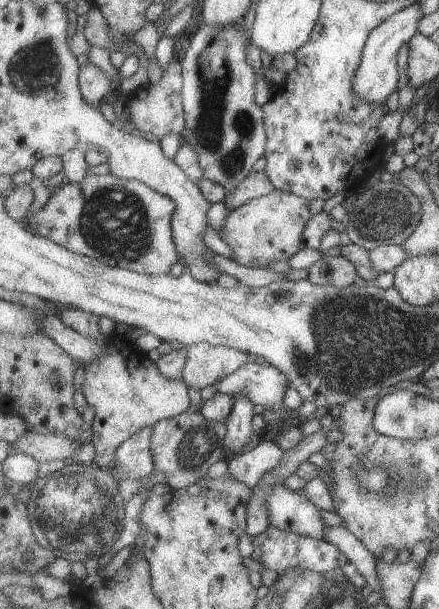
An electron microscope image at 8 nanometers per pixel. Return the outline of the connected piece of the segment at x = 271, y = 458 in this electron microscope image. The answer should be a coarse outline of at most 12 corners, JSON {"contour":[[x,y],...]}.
{"contour":[[271,437],[227,458],[229,473],[257,486],[285,451]]}

